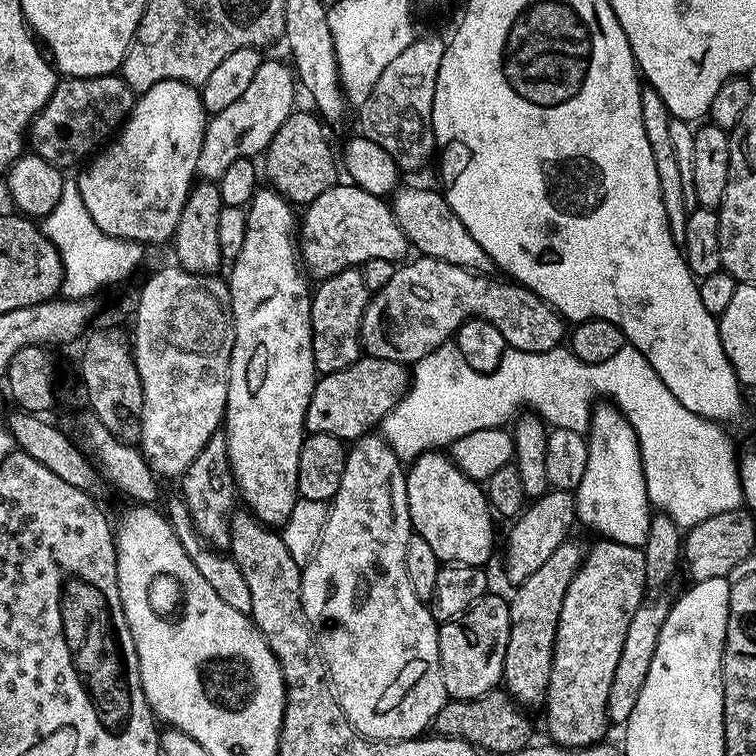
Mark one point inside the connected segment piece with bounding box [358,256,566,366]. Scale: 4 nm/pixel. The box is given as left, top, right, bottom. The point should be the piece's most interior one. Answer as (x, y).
(424, 303)

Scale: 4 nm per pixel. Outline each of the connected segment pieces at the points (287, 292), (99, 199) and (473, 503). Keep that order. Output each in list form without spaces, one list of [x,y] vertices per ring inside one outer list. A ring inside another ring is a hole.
[[[268,186],[256,188],[242,216],[240,249],[235,260],[231,261],[232,273],[228,276],[230,351],[227,353],[228,372],[226,368],[222,424],[224,428],[228,427],[226,439],[230,449],[230,467],[232,477],[236,479],[239,499],[248,503],[249,510],[262,523],[276,526],[283,525],[294,503],[294,473],[298,451],[296,431],[301,431],[304,408],[308,405],[312,387],[318,379],[310,363],[308,313],[305,305],[300,305],[304,280],[300,277],[301,269],[298,267],[298,252],[293,237],[292,240],[288,237],[294,232],[292,211],[293,205],[279,192]]]
[[[157,80],[135,97],[126,119],[111,142],[87,161],[88,169],[74,180],[90,218],[108,236],[132,240],[138,245],[160,244],[176,235],[180,211],[194,183],[194,167],[204,137],[206,113],[200,93],[183,80]]]
[[[440,450],[422,452],[407,466],[404,496],[408,499],[411,531],[424,539],[440,561],[479,565],[479,560],[488,552],[488,531],[492,528],[488,521],[490,505],[481,485],[465,476]]]

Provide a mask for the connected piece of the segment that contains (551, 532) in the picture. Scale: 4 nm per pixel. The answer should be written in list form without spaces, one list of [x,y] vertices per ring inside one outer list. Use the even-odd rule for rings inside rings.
[[[549,490],[544,496],[533,499],[527,511],[511,521],[513,524],[508,532],[508,549],[505,550],[502,558],[509,581],[519,582],[542,566],[550,553],[569,535],[568,527],[574,524],[575,510],[576,500],[572,492]]]

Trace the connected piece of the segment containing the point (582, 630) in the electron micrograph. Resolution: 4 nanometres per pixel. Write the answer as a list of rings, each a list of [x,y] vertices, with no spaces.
[[[612,540],[599,543],[587,549],[583,563],[565,590],[551,650],[552,668],[542,700],[551,743],[564,748],[587,748],[603,738],[608,690],[628,623],[645,599],[643,551]]]

